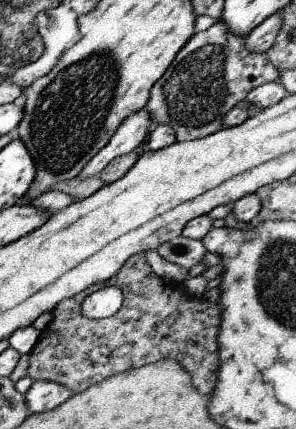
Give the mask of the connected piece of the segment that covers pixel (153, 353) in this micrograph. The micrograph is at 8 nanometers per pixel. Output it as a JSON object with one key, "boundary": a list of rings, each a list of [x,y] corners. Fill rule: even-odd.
{"boundary":[[[145,251],[133,254],[119,268],[115,276],[105,282],[95,284],[71,298],[61,300],[51,312],[51,320],[43,330],[29,356],[27,377],[31,381],[47,381],[65,386],[72,394],[86,390],[101,380],[110,378],[129,368],[139,368],[163,358],[177,358],[179,364],[189,372],[190,382],[199,394],[211,395],[217,375],[217,344],[215,336],[219,330],[219,304],[209,304],[204,298],[191,298],[182,283],[172,282],[156,276],[145,260]],[[103,287],[116,287],[121,290],[121,307],[107,319],[87,319],[82,317],[80,305],[94,291]]]}

